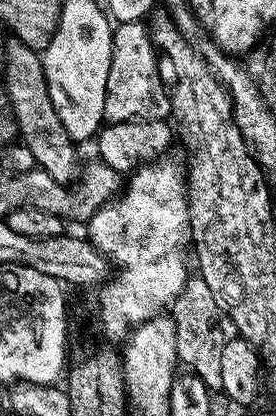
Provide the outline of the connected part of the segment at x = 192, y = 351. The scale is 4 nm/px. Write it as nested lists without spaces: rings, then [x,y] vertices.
[[[189,277],[182,291],[170,306],[175,322],[175,348],[177,361],[186,364],[196,376],[201,377],[209,391],[218,392],[222,386],[222,350],[226,334],[222,332],[222,309],[216,304],[204,279]]]

